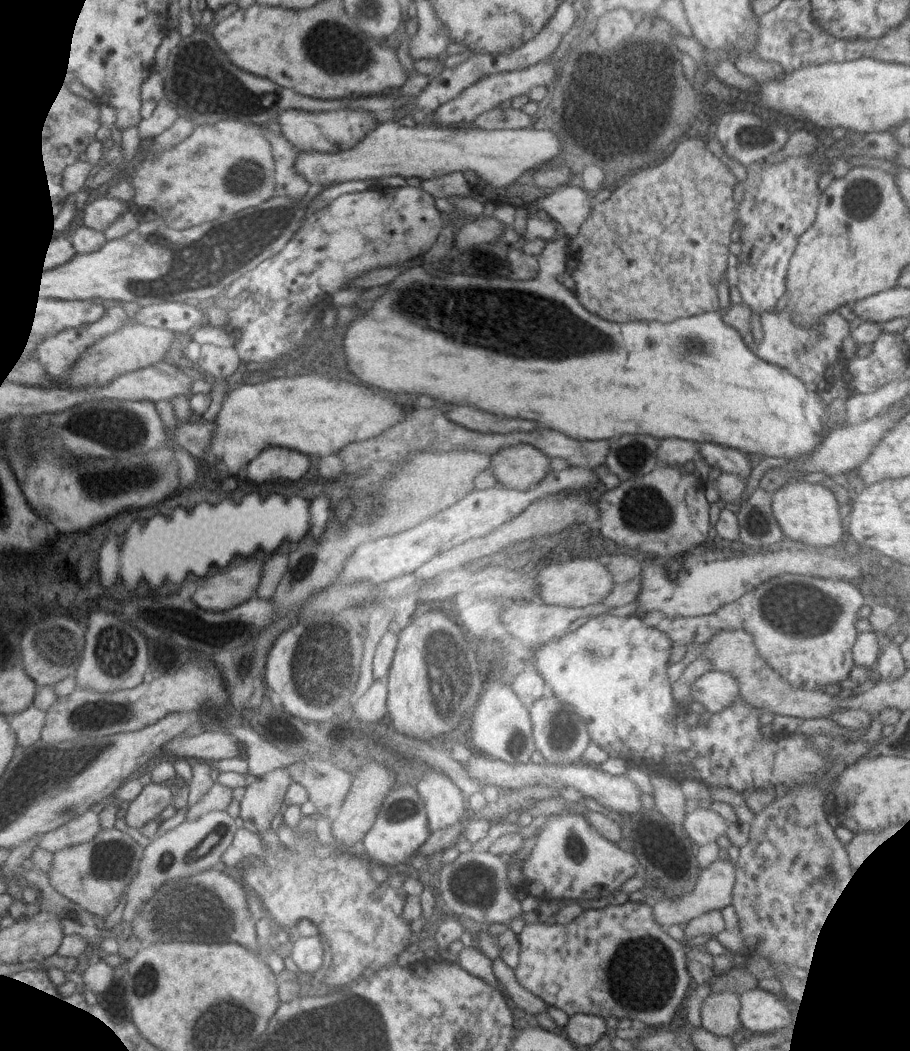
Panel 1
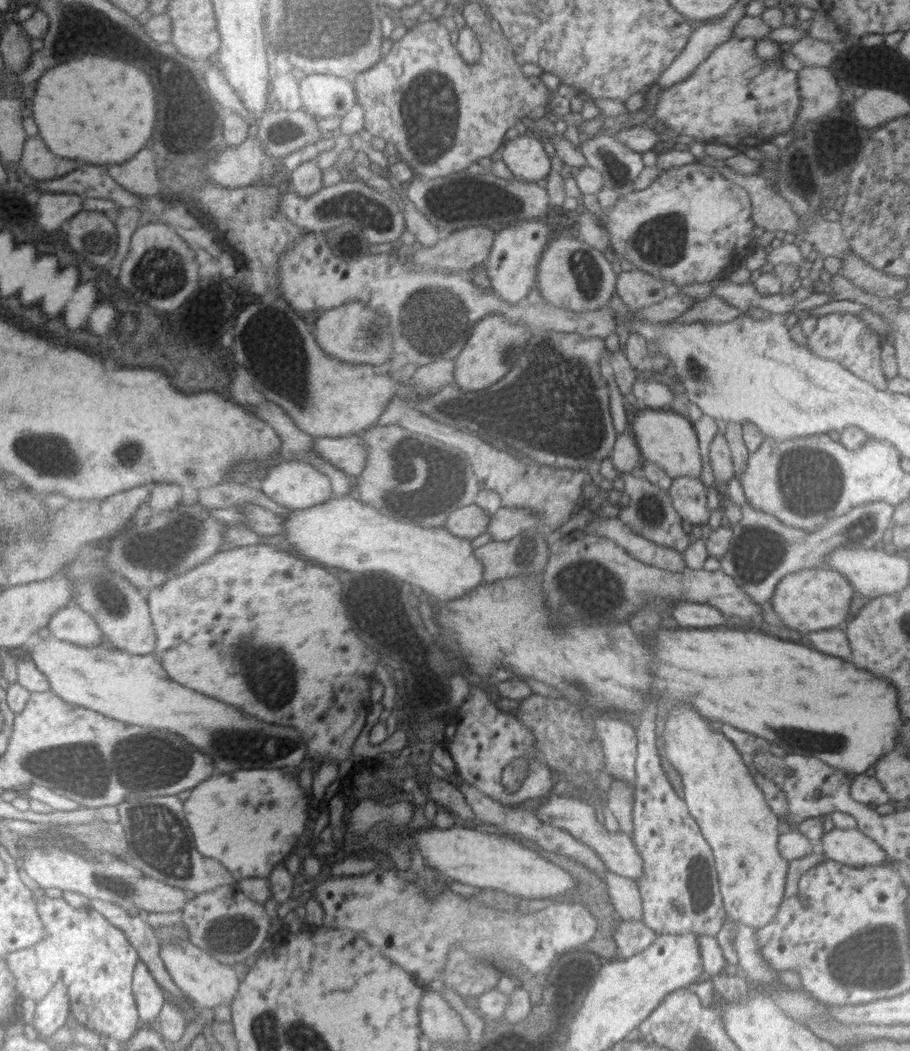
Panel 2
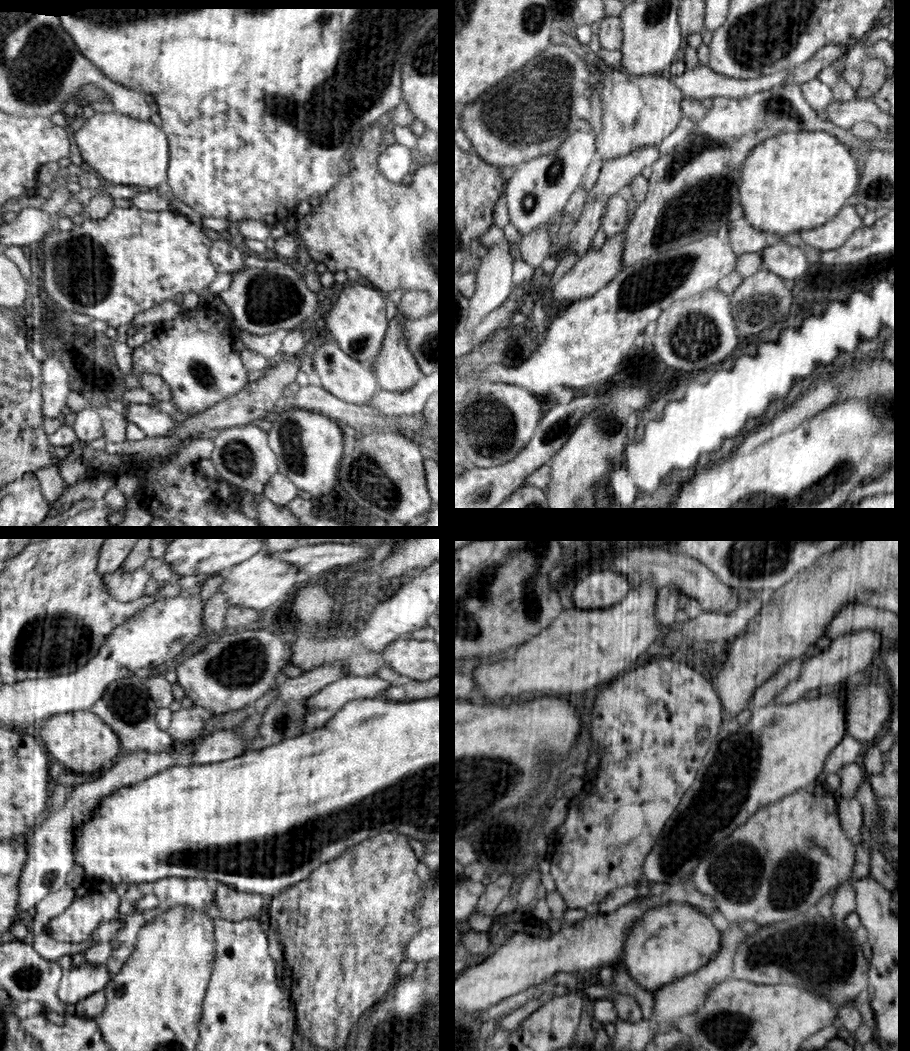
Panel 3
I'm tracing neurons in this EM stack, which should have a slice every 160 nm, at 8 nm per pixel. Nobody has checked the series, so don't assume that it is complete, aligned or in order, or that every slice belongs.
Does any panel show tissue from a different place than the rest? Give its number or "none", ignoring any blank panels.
none

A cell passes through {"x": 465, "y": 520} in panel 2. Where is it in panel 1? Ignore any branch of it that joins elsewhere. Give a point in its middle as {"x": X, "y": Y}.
{"x": 521, "y": 466}

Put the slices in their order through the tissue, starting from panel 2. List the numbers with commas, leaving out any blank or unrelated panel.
2, 3, 1

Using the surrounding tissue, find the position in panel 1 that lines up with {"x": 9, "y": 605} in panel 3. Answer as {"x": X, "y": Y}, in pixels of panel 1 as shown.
{"x": 836, "y": 665}

